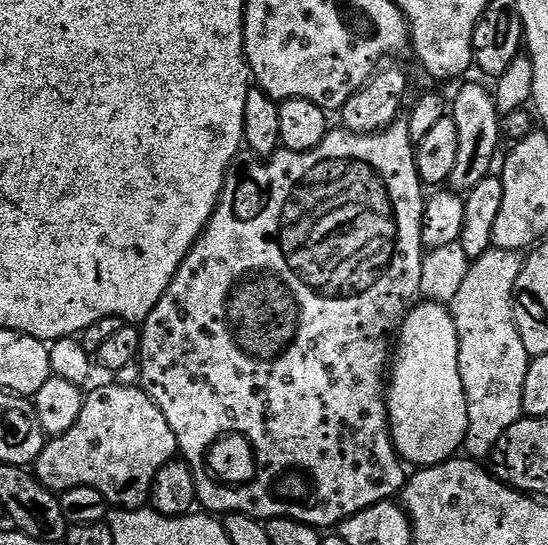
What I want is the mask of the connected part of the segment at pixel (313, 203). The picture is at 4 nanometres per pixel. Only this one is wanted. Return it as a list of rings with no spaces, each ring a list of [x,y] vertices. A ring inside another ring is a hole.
[[[398,121],[377,135],[330,130],[325,140],[310,151],[282,149],[265,158],[252,153],[246,156],[246,159],[234,159],[229,166],[221,201],[205,226],[205,234],[197,238],[197,244],[181,262],[171,285],[143,321],[140,328],[139,386],[149,394],[151,401],[155,401],[155,405],[159,405],[163,417],[167,417],[167,425],[171,425],[171,433],[175,433],[177,438],[180,458],[193,471],[196,502],[205,506],[202,508],[206,512],[221,517],[250,515],[253,519],[264,520],[266,507],[270,516],[279,519],[294,519],[318,529],[336,528],[347,521],[347,517],[355,517],[355,513],[371,509],[371,505],[388,503],[400,496],[407,482],[406,464],[398,455],[393,445],[393,434],[389,432],[387,368],[401,327],[421,295],[421,230],[427,195],[417,172],[415,144],[409,136],[408,122]],[[290,473],[304,473],[312,493],[304,499],[281,495],[279,484]]]

